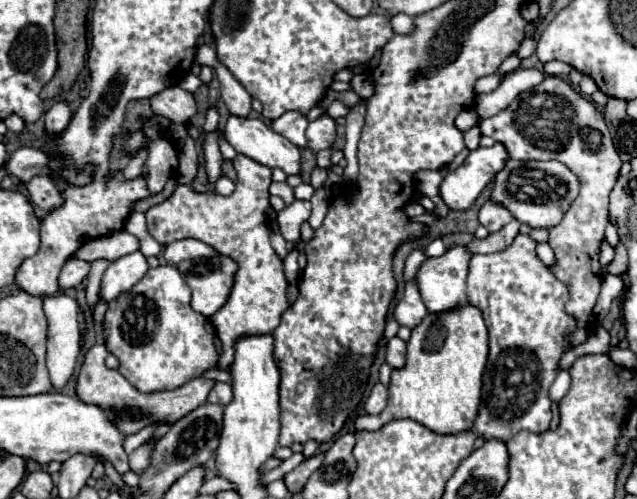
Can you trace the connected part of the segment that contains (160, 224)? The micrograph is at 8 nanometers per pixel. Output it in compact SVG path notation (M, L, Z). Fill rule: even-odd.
M244 155L236 157L234 167L238 173L238 185L232 195L222 197L212 193L194 193L190 185L178 185L166 201L146 211L150 235L158 243L168 245L178 239L194 237L218 253L224 253L238 261L236 281L228 303L210 317L224 349L218 361L220 369L228 367L234 361L234 345L240 337L264 333L272 335L280 323L280 315L288 309L288 281L284 277L284 265L270 245L270 229L266 223L266 209L270 207L268 185L272 181L272 171Z

